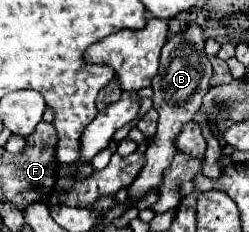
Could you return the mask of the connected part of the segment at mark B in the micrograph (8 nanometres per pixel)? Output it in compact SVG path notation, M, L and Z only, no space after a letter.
M189 24L183 28L181 34L173 36L161 52L161 62L159 62L159 72L157 78L151 82L151 88L155 92L153 96L153 108L159 112L159 124L157 124L157 134L153 144L147 148L145 156L147 156L147 164L143 168L143 172L135 178L135 182L129 186L129 194L127 200L121 206L115 206L113 210L117 214L129 210L131 206L137 206L139 200L143 200L147 194L151 192L161 192L161 184L163 184L163 172L171 166L171 160L175 156L175 148L171 148L171 140L175 136L175 132L179 132L179 128L187 122L193 120L193 114L201 108L201 100L209 90L209 80L211 80L211 62L205 56L205 38L203 38L203 30L197 24Z

